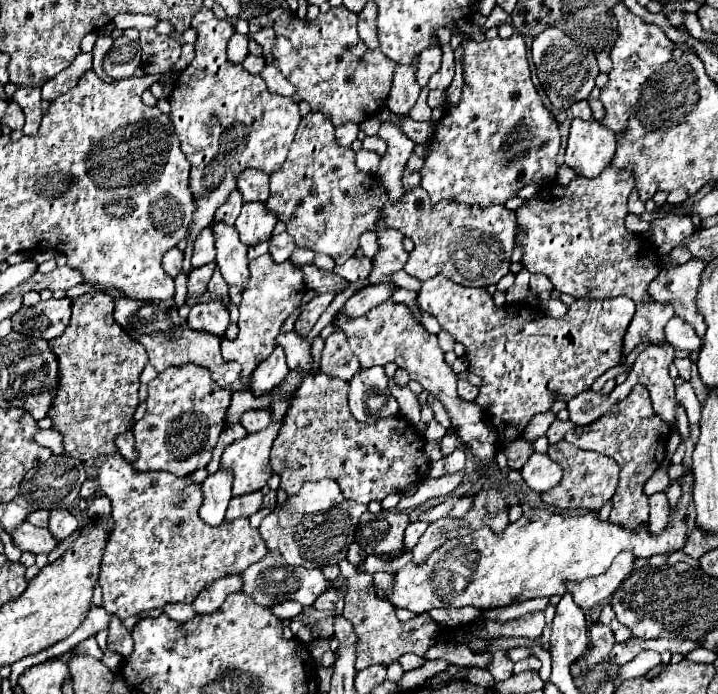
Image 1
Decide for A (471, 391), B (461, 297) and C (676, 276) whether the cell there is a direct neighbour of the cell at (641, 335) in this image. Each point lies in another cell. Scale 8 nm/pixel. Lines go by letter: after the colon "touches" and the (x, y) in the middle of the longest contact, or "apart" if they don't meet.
A: apart
B: touches (626, 331)
C: touches (666, 303)

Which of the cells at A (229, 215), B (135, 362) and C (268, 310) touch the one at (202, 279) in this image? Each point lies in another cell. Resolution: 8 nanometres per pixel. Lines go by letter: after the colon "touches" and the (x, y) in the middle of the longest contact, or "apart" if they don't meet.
A: apart
B: apart
C: apart

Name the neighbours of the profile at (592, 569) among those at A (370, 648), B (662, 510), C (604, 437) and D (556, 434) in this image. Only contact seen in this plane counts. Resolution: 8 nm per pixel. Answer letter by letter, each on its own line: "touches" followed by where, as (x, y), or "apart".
A: touches (382, 598)
B: touches (663, 528)
C: touches (626, 528)
D: apart

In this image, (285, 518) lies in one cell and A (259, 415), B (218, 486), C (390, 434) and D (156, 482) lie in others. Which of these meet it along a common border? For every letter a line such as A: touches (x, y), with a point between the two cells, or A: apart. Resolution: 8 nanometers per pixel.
A: apart
B: apart
C: touches (336, 484)
D: touches (262, 538)

